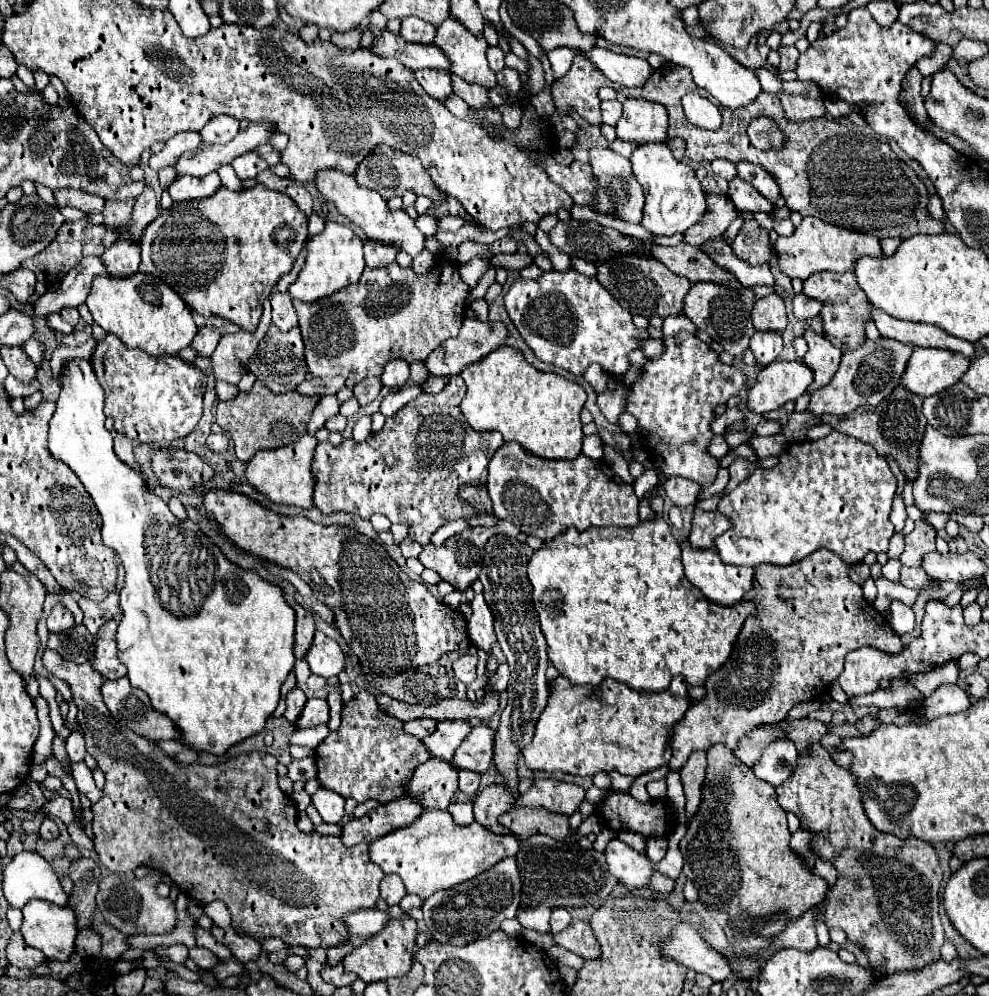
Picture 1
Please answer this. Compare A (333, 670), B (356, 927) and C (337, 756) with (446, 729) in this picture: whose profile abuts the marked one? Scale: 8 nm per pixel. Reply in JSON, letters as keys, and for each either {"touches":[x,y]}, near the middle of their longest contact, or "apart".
{"A":"apart","B":"apart","C":{"touches":[425,748]}}

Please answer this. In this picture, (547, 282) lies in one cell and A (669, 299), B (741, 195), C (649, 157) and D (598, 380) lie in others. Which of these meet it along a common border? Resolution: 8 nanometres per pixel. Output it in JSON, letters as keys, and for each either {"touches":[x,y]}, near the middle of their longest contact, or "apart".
{"A":{"touches":[613,296]},"B":"apart","C":"apart","D":{"touches":[600,366]}}

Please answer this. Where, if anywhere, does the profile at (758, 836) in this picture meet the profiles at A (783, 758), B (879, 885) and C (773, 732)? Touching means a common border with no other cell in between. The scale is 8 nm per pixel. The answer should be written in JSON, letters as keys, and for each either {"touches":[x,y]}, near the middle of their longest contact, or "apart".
{"A":{"touches":[762,779]},"B":{"touches":[778,801]},"C":{"touches":[740,759]}}

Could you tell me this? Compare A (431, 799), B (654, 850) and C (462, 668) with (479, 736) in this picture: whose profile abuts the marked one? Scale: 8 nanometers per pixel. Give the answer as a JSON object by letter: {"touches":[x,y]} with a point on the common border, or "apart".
{"A":{"touches":[453,766]},"B":"apart","C":"apart"}

